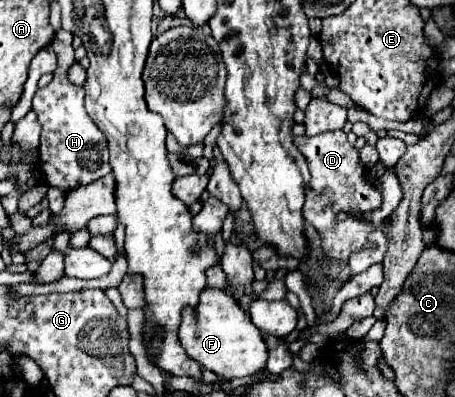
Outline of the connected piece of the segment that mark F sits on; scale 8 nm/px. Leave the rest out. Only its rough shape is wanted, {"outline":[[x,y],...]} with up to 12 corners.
{"outline":[[206,287],[178,339],[220,377],[266,367],[260,329],[236,297]]}

